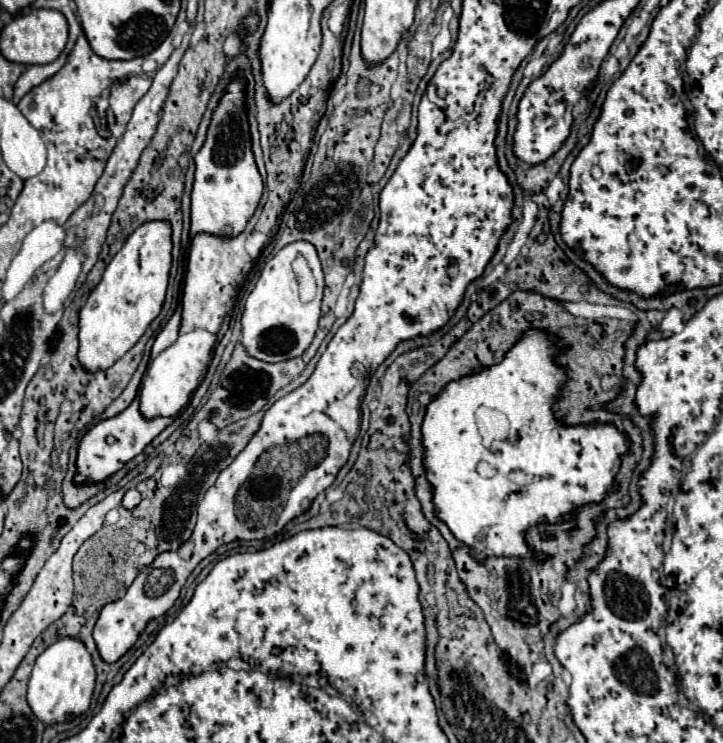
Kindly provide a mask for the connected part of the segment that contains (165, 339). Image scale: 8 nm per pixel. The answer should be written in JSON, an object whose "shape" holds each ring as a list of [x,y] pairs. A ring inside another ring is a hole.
{"shape":[[[176,310],[172,314],[172,318],[166,322],[166,326],[158,332],[154,346],[152,346],[152,358],[156,358],[168,344],[172,344],[178,336],[178,328],[180,328],[180,310]]]}

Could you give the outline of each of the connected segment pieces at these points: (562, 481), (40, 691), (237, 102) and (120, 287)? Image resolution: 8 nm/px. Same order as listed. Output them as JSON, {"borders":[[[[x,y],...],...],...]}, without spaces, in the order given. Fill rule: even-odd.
{"borders":[[[[530,328],[522,332],[516,344],[512,344],[498,364],[486,366],[480,372],[462,376],[448,382],[438,396],[426,406],[422,420],[422,448],[424,470],[432,484],[432,504],[438,520],[442,520],[450,532],[470,548],[478,562],[488,556],[506,556],[544,562],[550,556],[536,552],[526,542],[526,530],[540,524],[570,522],[574,512],[586,504],[600,504],[610,492],[618,490],[616,476],[622,466],[622,456],[630,454],[632,442],[626,432],[620,432],[614,424],[590,422],[568,426],[554,416],[554,402],[562,398],[562,388],[568,382],[568,368],[556,362],[560,348],[556,346],[560,336],[548,330]],[[480,460],[490,462],[498,472],[494,478],[484,480],[476,472]],[[520,470],[532,480],[518,482],[510,474]]],[[[58,638],[38,658],[28,682],[28,704],[38,720],[44,724],[64,722],[72,716],[80,716],[90,708],[96,670],[92,656],[80,638]]],[[[236,80],[228,86],[228,92],[220,100],[202,150],[194,156],[196,174],[194,188],[191,191],[190,237],[200,232],[212,236],[234,238],[244,232],[248,220],[256,212],[262,198],[262,178],[256,168],[252,150],[248,120],[244,110],[244,82]]],[[[164,222],[142,224],[128,236],[120,252],[106,266],[100,284],[90,292],[80,310],[78,362],[84,370],[100,372],[110,368],[138,342],[148,324],[160,314],[172,262],[170,234]]]]}

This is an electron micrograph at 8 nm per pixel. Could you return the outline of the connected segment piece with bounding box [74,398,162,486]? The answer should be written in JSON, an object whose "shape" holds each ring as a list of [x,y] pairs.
{"shape":[[[134,398],[134,402],[124,412],[120,412],[108,420],[100,420],[82,436],[80,446],[78,446],[78,456],[76,456],[74,484],[82,486],[82,484],[104,482],[106,476],[116,474],[118,470],[122,470],[122,466],[126,462],[136,458],[160,432],[162,430],[158,426],[158,420],[144,420],[140,416],[138,400]]]}

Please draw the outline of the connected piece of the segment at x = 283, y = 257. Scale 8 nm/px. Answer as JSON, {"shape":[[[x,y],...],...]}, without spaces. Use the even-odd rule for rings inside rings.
{"shape":[[[302,240],[296,244],[288,244],[272,260],[268,260],[266,266],[262,268],[262,274],[254,290],[250,292],[246,300],[244,314],[242,314],[242,346],[246,348],[248,356],[262,360],[262,362],[270,362],[270,364],[302,356],[312,344],[314,334],[318,330],[318,320],[322,314],[320,310],[322,288],[324,288],[322,268],[320,268],[320,260],[312,244],[302,242]],[[300,254],[306,258],[312,274],[316,276],[318,292],[316,292],[314,302],[302,302],[298,294],[298,282],[292,272],[292,262]]]}

